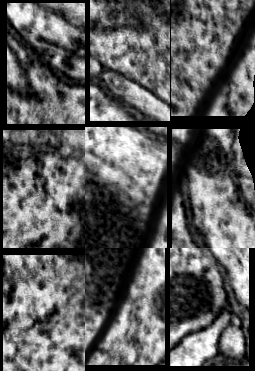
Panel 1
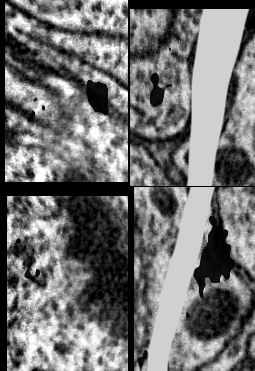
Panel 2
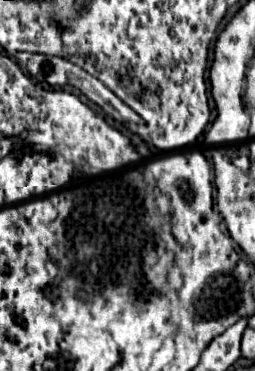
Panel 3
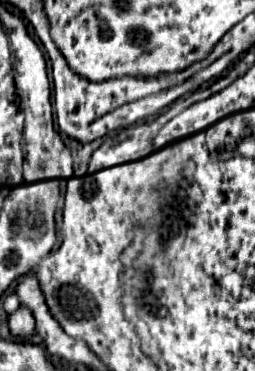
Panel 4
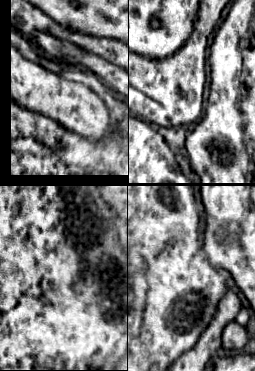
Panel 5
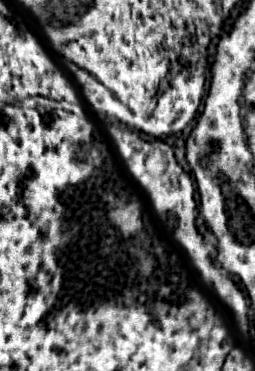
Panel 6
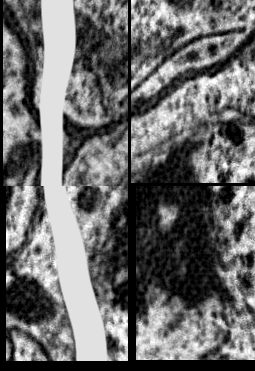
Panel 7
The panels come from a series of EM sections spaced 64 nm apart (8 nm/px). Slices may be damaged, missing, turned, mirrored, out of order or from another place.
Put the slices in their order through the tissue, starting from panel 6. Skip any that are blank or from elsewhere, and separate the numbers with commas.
6, 7, 3, 1, 2, 5, 4

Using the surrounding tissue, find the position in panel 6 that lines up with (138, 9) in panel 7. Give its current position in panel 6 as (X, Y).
(119, 20)

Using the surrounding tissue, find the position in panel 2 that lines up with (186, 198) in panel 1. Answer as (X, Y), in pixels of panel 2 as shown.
(219, 207)

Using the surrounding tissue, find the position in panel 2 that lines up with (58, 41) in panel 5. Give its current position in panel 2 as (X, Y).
(38, 47)

